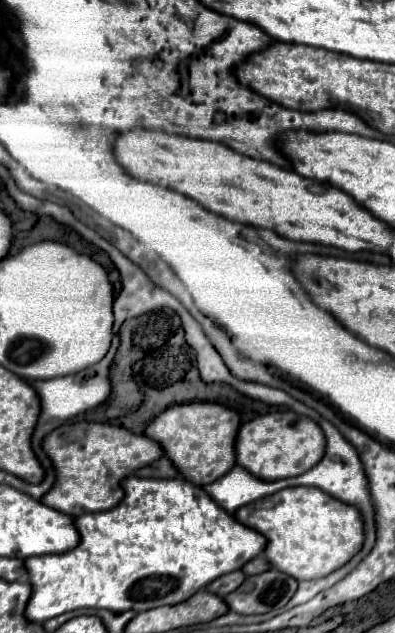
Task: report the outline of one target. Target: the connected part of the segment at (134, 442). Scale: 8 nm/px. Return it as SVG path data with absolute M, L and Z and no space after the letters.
M99 422L63 424L43 438L41 448L55 468L55 484L41 498L41 502L75 518L79 516L79 510L81 514L89 514L111 510L113 506L117 506L123 498L119 482L135 470L163 456L163 450L157 442L145 436L131 434L125 428Z

